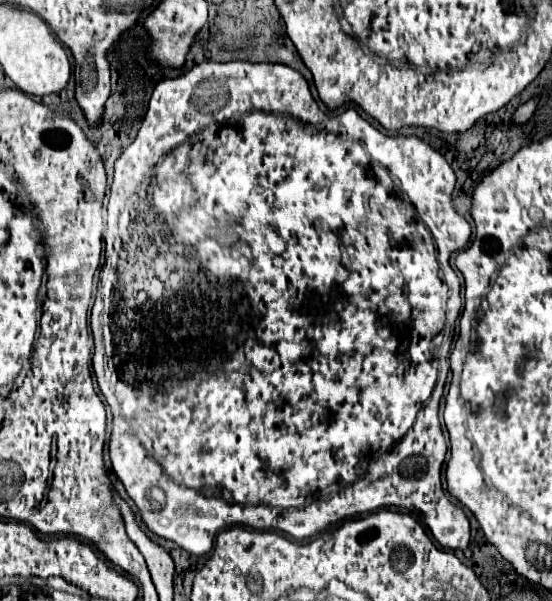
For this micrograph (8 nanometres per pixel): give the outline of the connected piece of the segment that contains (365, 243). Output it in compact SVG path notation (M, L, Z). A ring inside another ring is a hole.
M202 62L193 66L189 72L177 78L161 80L155 86L149 100L149 110L145 114L137 138L127 150L123 150L123 154L115 162L115 176L111 186L113 196L109 198L107 208L109 220L105 230L105 242L107 234L113 232L111 228L117 226L117 222L123 222L123 228L119 226L119 232L123 232L125 240L123 248L149 248L153 246L149 244L151 234L159 234L161 230L159 224L167 224L169 228L175 226L177 230L177 220L183 220L191 226L191 216L195 216L195 212L197 218L201 218L201 226L197 226L197 230L185 230L185 238L189 238L189 246L193 246L193 258L189 258L193 266L185 266L185 270L177 274L177 286L169 286L165 294L153 294L149 286L141 286L141 274L137 274L137 270L129 270L125 262L117 262L117 242L107 242L105 264L101 268L101 280L91 314L91 330L95 338L93 370L97 376L99 390L103 392L113 412L113 434L109 442L111 462L129 498L137 504L143 524L153 534L175 542L189 554L201 556L211 550L217 532L221 532L223 528L235 526L235 522L261 524L259 518L267 522L269 508L245 510L243 506L249 504L263 502L267 506L281 508L277 510L279 518L275 518L275 526L271 528L287 532L295 540L311 538L345 518L395 506L407 508L411 512L421 512L427 518L427 526L433 538L443 548L465 550L469 544L469 520L463 510L445 496L441 483L441 469L447 444L439 426L438 412L439 400L443 396L443 387L450 370L449 355L454 338L453 330L463 305L461 284L457 274L449 266L449 256L451 252L467 246L471 226L461 214L457 214L451 202L451 192L455 188L455 172L451 170L447 160L415 136L389 136L375 130L351 108L341 114L323 112L313 100L307 80L297 70L285 64ZM159 160L161 166L153 170L153 182L149 182L149 190L141 190L141 198L137 198L137 202L129 202L129 206L113 206L113 196L121 196L119 202L125 202L127 198L123 196L137 194L151 168ZM137 236L145 240L145 244L137 246ZM153 486L165 492L165 506L161 502L149 502L149 488Z

